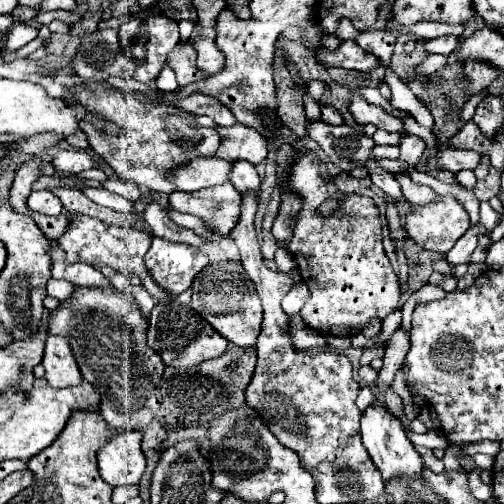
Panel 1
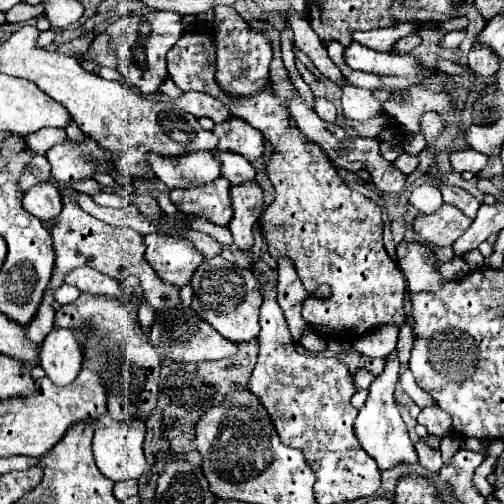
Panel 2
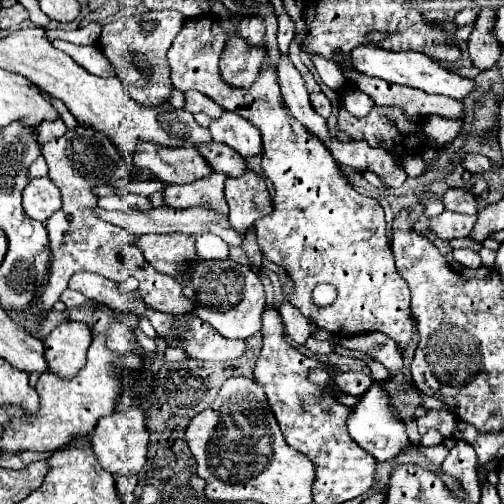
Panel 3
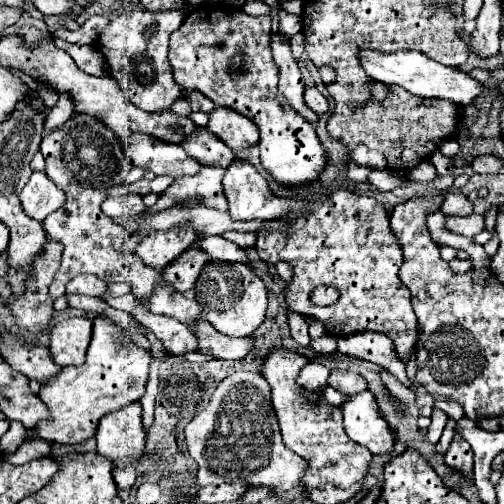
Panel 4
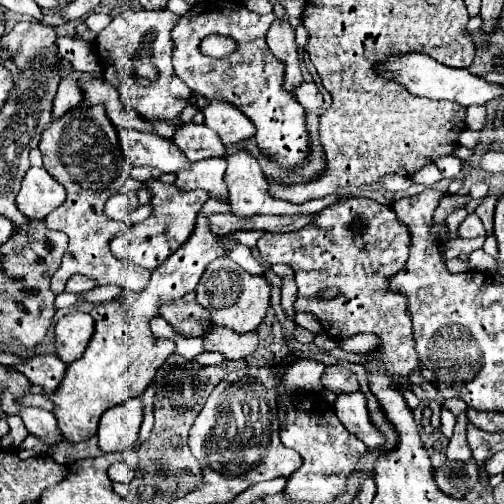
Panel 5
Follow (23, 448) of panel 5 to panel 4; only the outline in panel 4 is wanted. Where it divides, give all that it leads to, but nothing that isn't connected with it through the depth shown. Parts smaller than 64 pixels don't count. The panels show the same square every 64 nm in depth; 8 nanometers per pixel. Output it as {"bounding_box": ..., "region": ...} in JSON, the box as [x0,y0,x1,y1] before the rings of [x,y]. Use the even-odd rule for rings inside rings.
{"bounding_box":[4,440,50,464],"region":[[[26,440],[20,444],[20,448],[12,454],[4,454],[4,460],[10,462],[10,464],[26,464],[30,460],[36,460],[36,458],[44,458],[44,456],[50,456],[50,444],[48,442],[42,442],[42,440]]]}

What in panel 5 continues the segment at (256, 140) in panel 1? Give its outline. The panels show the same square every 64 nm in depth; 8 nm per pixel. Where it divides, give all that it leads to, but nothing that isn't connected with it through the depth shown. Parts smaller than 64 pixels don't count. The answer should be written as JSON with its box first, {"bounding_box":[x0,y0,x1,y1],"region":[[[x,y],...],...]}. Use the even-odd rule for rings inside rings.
{"bounding_box":[202,100,256,146],"region":[[[212,100],[202,112],[206,116],[204,124],[212,128],[226,146],[238,144],[256,134],[256,128],[248,116],[244,116],[238,108],[224,104],[224,100]]]}

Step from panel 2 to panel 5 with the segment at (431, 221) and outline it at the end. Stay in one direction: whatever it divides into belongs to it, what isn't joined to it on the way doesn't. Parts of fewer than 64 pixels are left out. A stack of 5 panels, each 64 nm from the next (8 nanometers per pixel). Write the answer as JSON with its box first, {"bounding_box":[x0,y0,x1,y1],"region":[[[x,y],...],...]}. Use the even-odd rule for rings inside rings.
{"bounding_box":[458,212,486,238],"region":[[[472,212],[468,214],[460,226],[458,226],[458,236],[460,238],[478,238],[478,236],[486,236],[486,230],[482,226],[482,220]]]}

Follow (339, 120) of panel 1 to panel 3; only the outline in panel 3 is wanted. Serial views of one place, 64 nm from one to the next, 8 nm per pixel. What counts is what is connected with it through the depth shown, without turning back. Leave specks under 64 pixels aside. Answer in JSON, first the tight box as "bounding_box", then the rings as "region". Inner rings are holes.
{"bounding_box":[310,92,332,118],"region":[[[318,92],[318,94],[310,94],[310,102],[312,102],[312,108],[314,108],[322,118],[328,118],[328,116],[330,116],[330,112],[332,112],[332,104],[330,104],[330,100],[328,100],[322,92]]]}

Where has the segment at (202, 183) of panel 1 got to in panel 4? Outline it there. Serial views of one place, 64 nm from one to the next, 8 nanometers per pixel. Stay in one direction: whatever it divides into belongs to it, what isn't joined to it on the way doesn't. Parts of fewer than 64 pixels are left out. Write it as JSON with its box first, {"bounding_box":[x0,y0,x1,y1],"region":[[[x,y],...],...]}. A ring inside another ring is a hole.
{"bounding_box":[124,134,202,178],"region":[[[132,134],[130,144],[124,151],[133,166],[150,170],[154,174],[166,174],[172,178],[194,176],[200,172],[202,164],[188,156],[188,152],[178,144],[162,144],[160,140],[144,134]]]}

